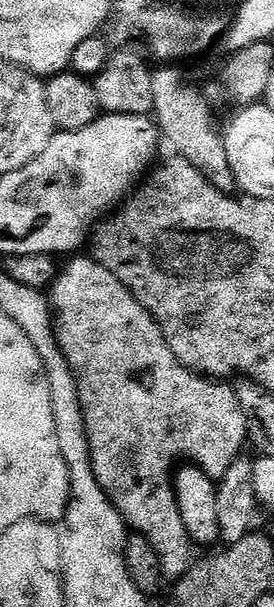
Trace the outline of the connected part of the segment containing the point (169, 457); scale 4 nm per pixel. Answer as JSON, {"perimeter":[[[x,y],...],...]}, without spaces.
{"perimeter":[[[79,257],[68,258],[66,260],[68,263],[64,267],[62,264],[61,270],[54,276],[53,282],[49,287],[49,292],[51,291],[51,295],[49,294],[49,306],[53,312],[55,341],[59,344],[59,352],[63,354],[63,359],[67,362],[75,378],[76,393],[80,409],[83,411],[83,424],[87,434],[87,445],[91,454],[93,473],[97,477],[101,489],[107,494],[108,501],[119,510],[119,516],[123,518],[128,528],[134,534],[145,537],[145,541],[149,541],[149,545],[153,545],[153,553],[157,553],[157,561],[161,561],[161,573],[164,580],[178,581],[191,568],[193,544],[189,533],[185,529],[185,521],[181,521],[181,513],[177,509],[173,472],[180,461],[190,461],[194,466],[201,468],[210,479],[216,481],[222,479],[225,472],[235,464],[236,459],[244,454],[243,443],[245,447],[245,444],[248,442],[247,422],[241,413],[234,390],[230,386],[227,388],[223,384],[226,382],[197,375],[191,368],[182,367],[177,359],[173,357],[171,350],[167,348],[167,343],[163,340],[163,334],[157,324],[155,324],[155,319],[130,295],[127,288],[122,287],[113,275],[101,264],[96,263],[94,259],[90,257],[84,257],[84,259],[75,258]]]}

